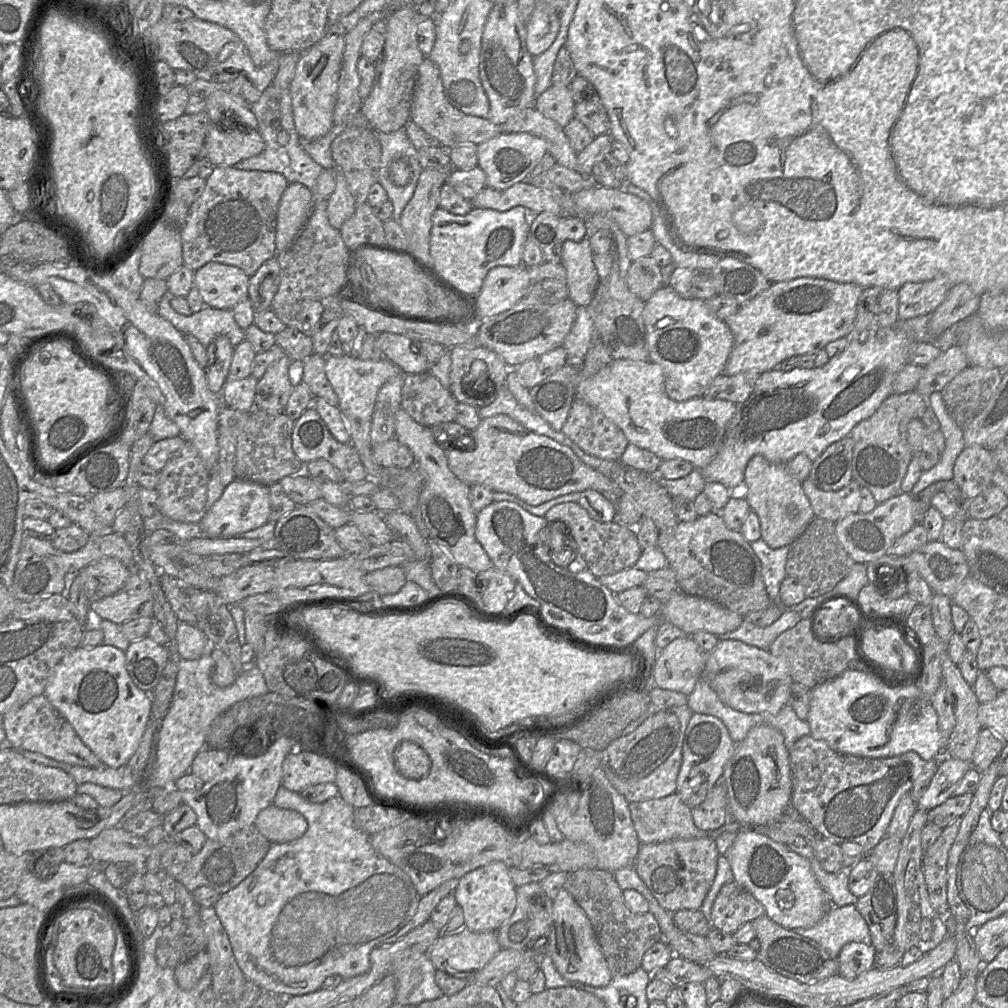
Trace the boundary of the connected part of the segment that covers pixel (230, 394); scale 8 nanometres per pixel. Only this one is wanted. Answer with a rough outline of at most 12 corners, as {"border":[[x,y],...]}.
{"border":[[228,378],[223,403],[251,412],[255,407],[258,379]]}

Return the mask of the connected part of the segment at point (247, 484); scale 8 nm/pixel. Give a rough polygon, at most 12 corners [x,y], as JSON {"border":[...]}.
{"border":[[236,477],[199,524],[233,538],[266,524],[269,486]]}

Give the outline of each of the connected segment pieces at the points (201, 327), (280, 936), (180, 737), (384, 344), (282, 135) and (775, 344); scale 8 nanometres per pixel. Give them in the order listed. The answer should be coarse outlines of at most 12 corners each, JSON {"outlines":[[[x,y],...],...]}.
{"outlines":[[[164,294],[158,315],[207,348],[218,336],[236,347],[245,331],[233,311],[205,306],[185,316]],[[339,795],[214,908],[281,997],[368,972],[421,897]],[[180,659],[149,787],[175,787],[219,714],[269,692],[257,665],[225,688]],[[377,335],[383,357],[403,374],[428,372],[416,342]],[[289,88],[249,104],[265,142],[233,167],[280,173],[314,192],[324,168],[300,144]],[[778,281],[725,323],[722,374],[764,373],[853,329],[863,287]]]}

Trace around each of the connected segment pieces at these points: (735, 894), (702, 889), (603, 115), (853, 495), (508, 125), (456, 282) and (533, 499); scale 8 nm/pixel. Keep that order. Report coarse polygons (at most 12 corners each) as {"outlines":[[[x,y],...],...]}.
{"outlines":[[[736,881],[722,886],[711,926],[735,933],[765,914]],[[713,838],[642,844],[634,868],[669,913],[700,910]],[[578,74],[568,87],[574,118],[595,137],[609,118],[595,87]],[[855,480],[838,491],[801,484],[814,515],[835,523],[859,511]],[[534,106],[509,117],[503,132],[542,138],[556,164],[577,171],[563,128]],[[533,212],[432,215],[435,271],[467,298],[522,264]],[[505,414],[445,449],[469,486],[532,506],[622,491],[569,447]]]}

